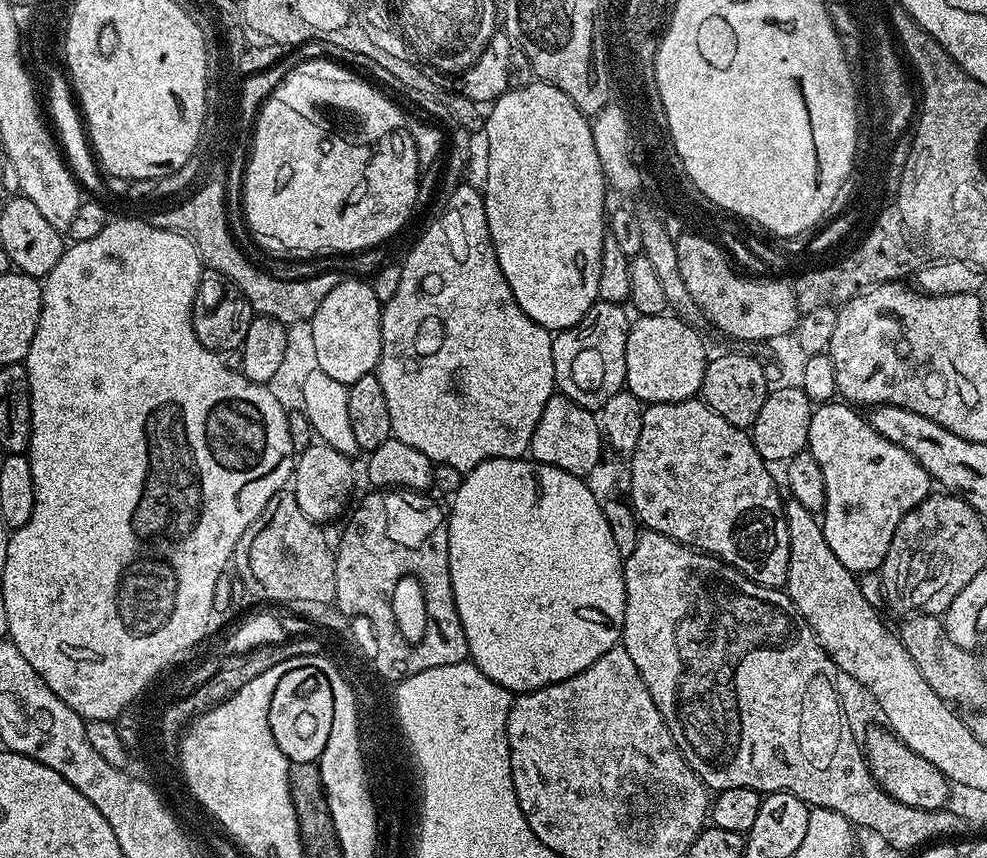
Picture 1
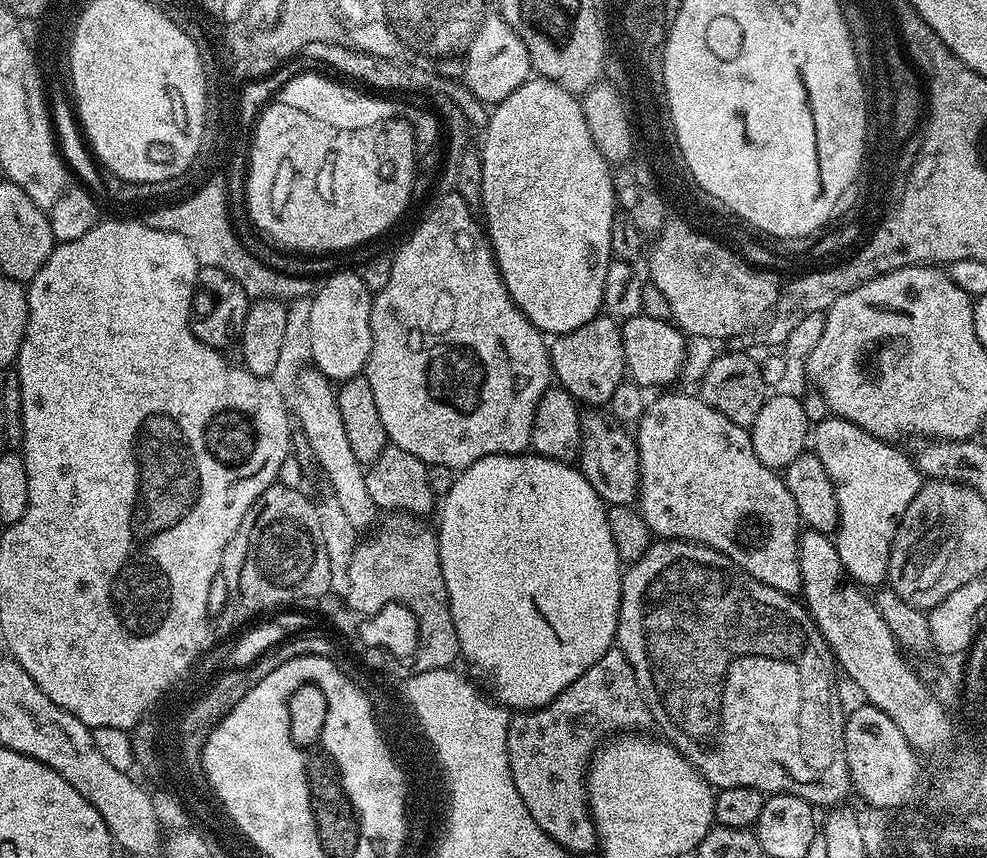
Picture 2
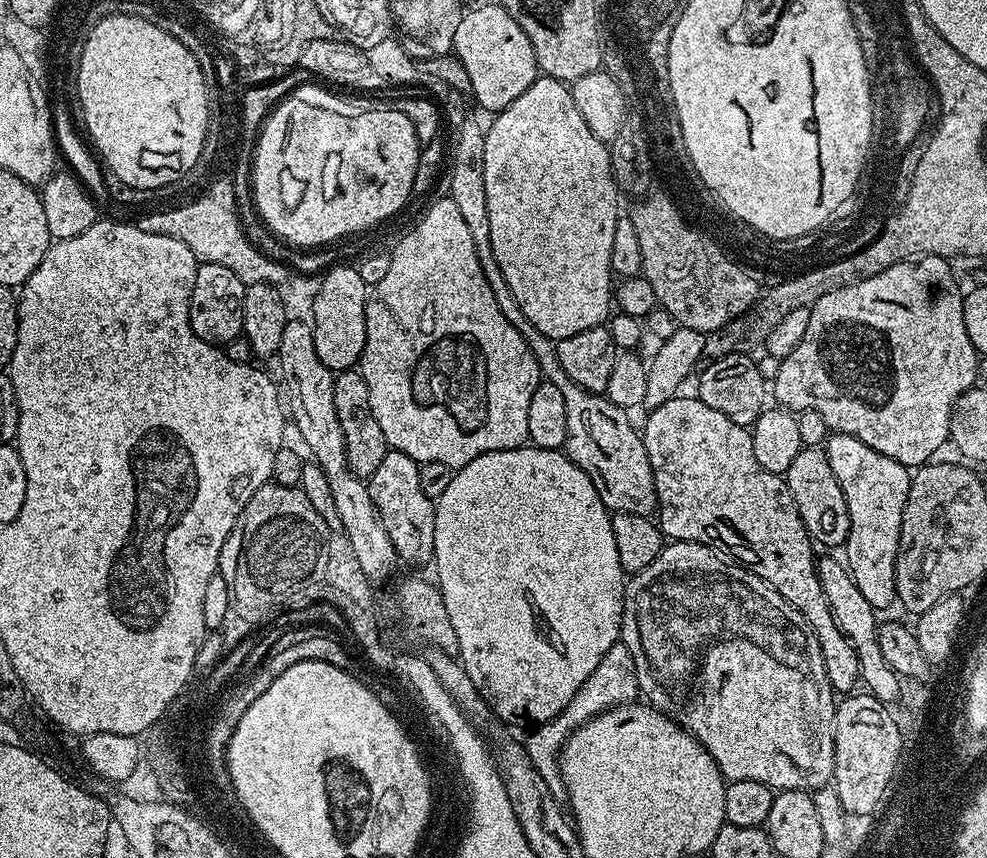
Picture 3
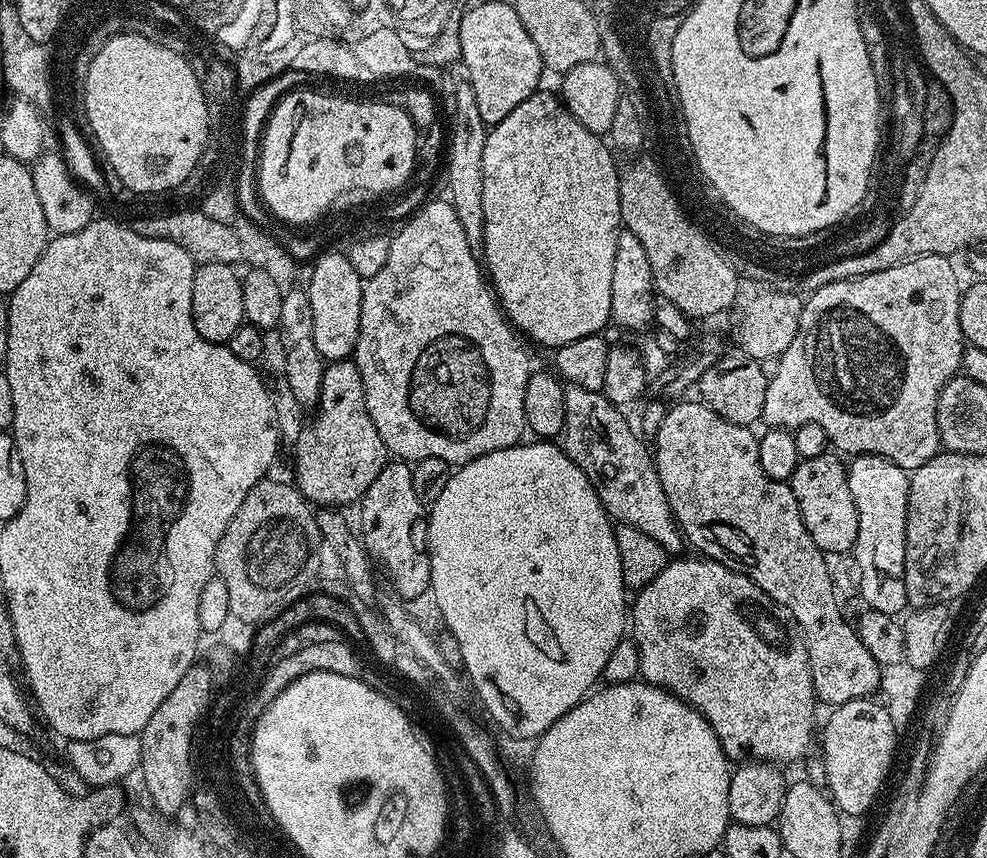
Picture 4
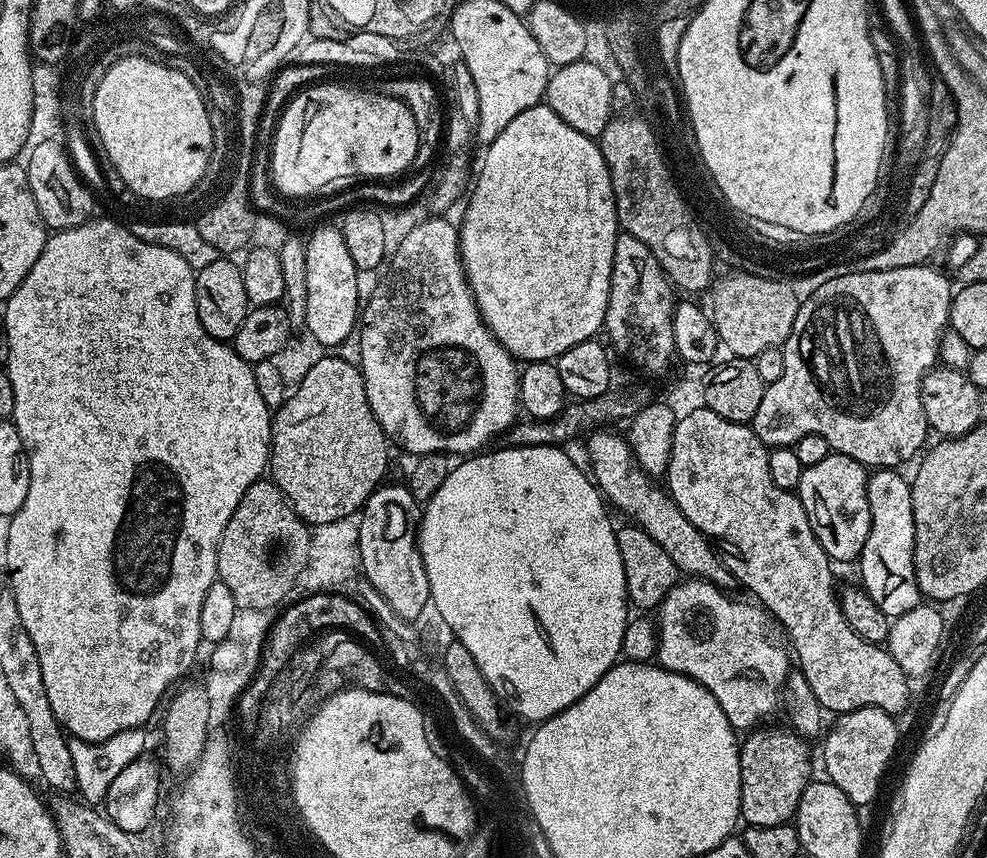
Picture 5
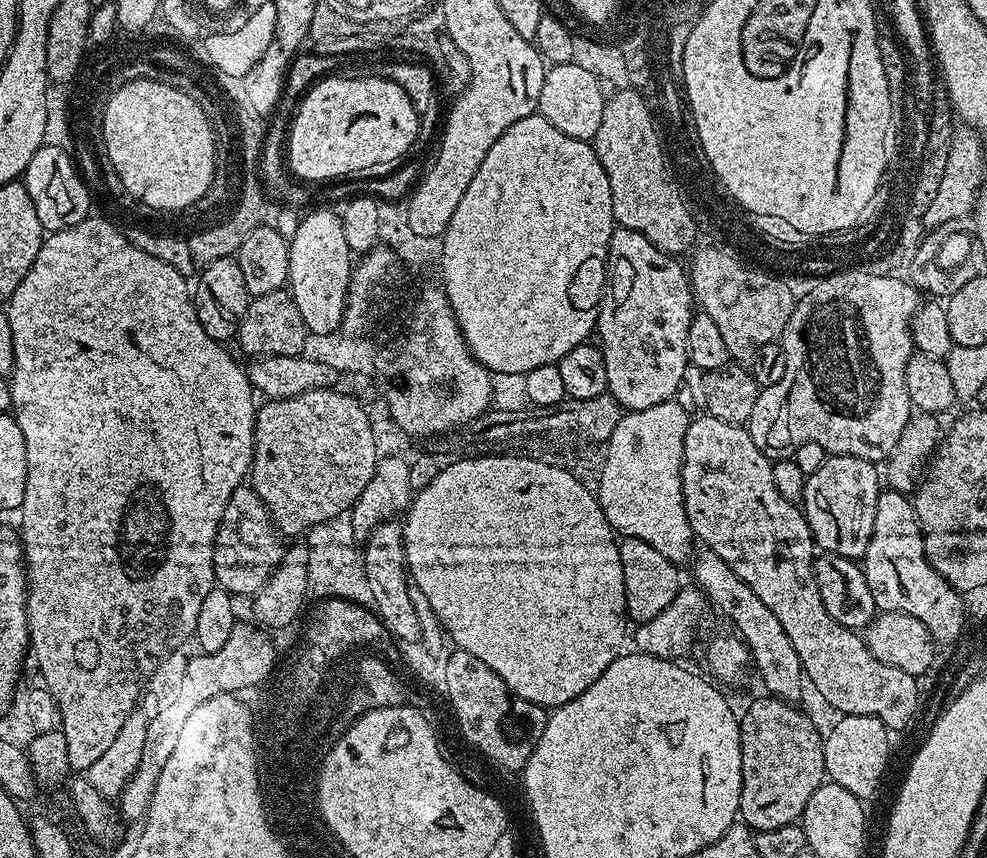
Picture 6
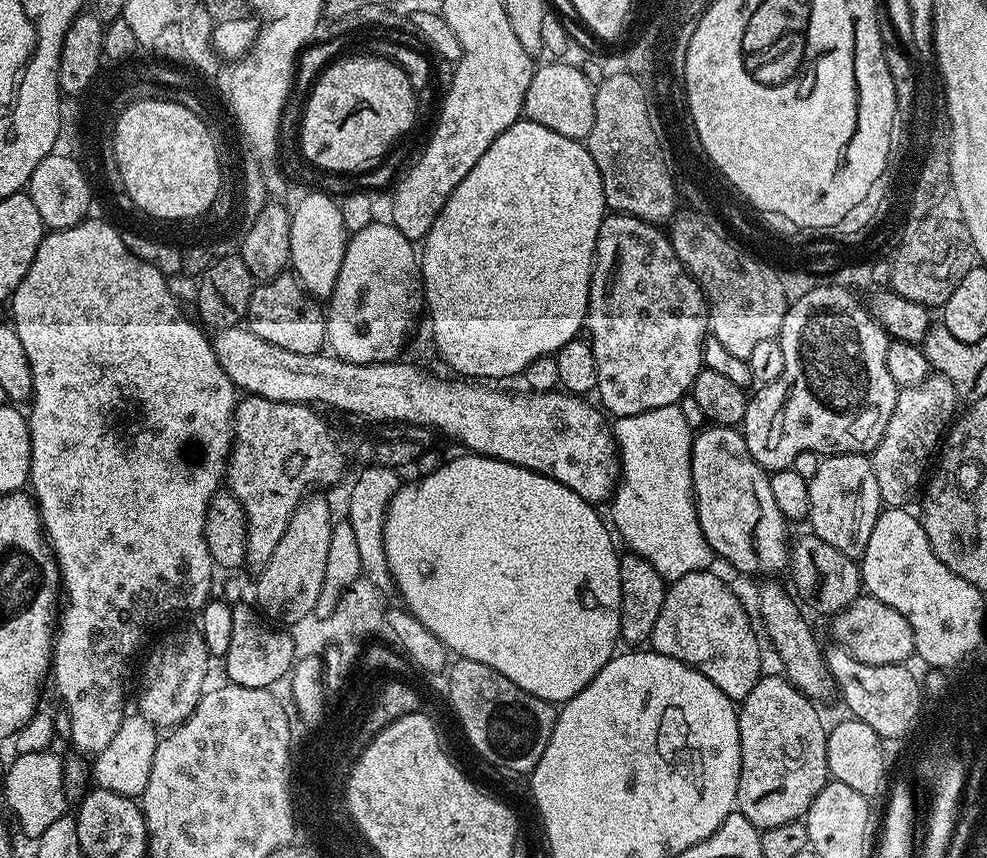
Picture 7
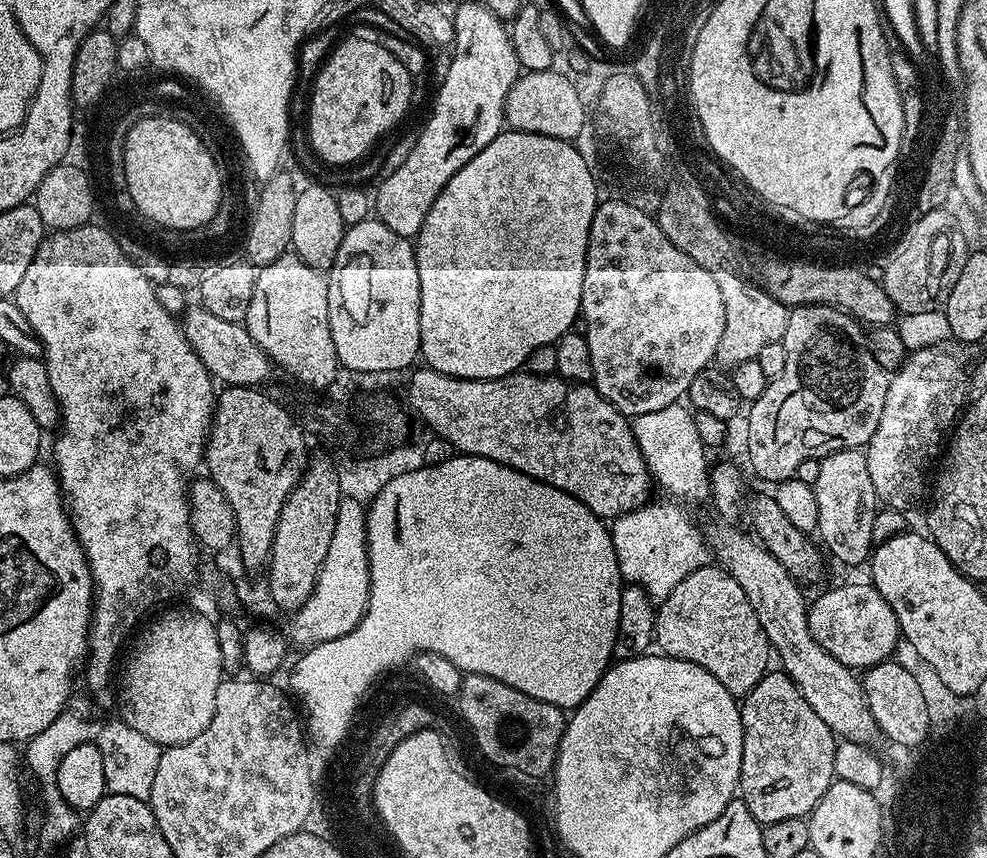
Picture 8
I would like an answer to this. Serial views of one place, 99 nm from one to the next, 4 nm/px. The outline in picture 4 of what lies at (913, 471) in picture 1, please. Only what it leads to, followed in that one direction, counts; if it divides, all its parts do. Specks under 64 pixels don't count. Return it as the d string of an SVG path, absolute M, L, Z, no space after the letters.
M853 456L847 469L850 494L858 506L854 557L860 571L860 596L869 609L899 617L899 612L909 607L904 585L909 473L881 456Z

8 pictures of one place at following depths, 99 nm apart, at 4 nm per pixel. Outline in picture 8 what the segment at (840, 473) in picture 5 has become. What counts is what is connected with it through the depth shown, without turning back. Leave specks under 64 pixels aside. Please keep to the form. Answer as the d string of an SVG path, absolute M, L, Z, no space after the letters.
M847 448L823 457L818 466L818 482L814 487L818 498L819 543L825 549L828 547L833 558L844 564L860 564L863 560L865 563L874 548L872 531L876 528L878 505L865 453L859 448Z

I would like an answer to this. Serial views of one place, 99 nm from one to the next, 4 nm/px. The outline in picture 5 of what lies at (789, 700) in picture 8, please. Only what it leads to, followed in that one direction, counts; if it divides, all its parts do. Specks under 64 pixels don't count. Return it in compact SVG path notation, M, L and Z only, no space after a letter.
M760 726L749 731L740 744L740 777L742 798L740 815L745 825L778 826L787 824L796 815L802 790L813 779L812 752L806 740L796 732L784 728Z

